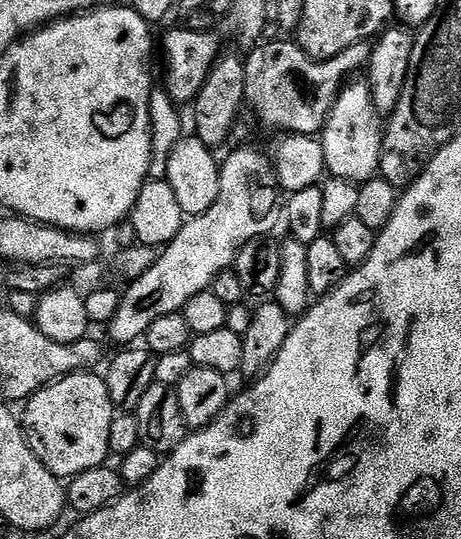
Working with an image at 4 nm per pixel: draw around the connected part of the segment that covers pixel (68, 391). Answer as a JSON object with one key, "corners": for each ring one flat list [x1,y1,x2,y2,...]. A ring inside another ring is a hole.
{"corners":[[66,373,50,381,26,400,25,414,20,414,29,450,59,479,71,479,76,473,104,466,105,456,110,456,109,428,115,406,107,395,104,376,95,374]]}

